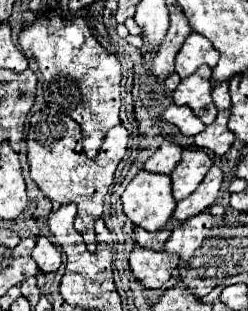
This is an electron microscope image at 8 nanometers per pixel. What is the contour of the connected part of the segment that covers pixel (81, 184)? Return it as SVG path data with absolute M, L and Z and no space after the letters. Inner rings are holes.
M40 110L40 112L34 112L30 118L30 132L28 132L30 176L54 204L76 204L78 206L74 226L82 234L88 246L88 252L96 252L94 224L96 220L102 218L104 196L112 184L118 162L126 154L126 148L128 148L128 132L122 124L118 124L108 132L106 150L100 150L100 156L90 160L82 152L80 126L70 116Z

